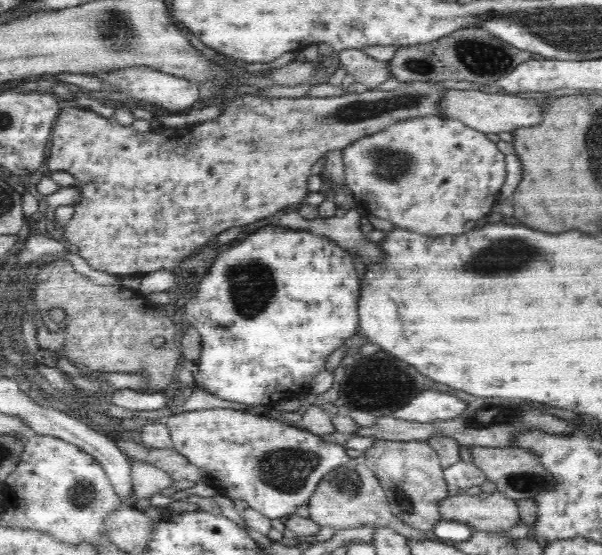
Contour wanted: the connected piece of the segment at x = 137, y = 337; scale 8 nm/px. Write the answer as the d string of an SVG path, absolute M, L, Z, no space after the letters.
M63 257L47 260L36 275L36 280L36 316L40 328L47 328L47 334L58 332L59 325L51 319L49 309L59 307L65 311L65 352L75 364L99 373L137 374L143 370L149 376L148 386L143 389L145 392L163 391L176 386L173 374L177 364L183 360L179 348L181 333L176 330L173 320L165 311L155 307L139 290L127 289L123 285L97 285L89 277L77 273L71 262Z

